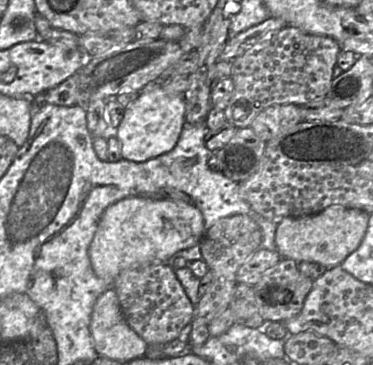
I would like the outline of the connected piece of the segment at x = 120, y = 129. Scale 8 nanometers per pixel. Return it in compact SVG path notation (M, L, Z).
M160 84L142 90L125 109L123 119L112 134L120 142L122 159L145 162L171 151L180 137L185 123L186 103L181 95L166 93Z

